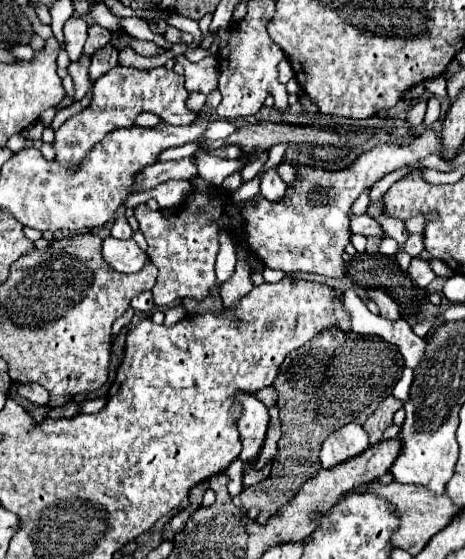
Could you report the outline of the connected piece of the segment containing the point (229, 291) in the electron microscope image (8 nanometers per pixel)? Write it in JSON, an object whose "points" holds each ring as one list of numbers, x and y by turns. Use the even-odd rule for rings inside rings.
{"points":[[236,247,236,253,238,253,238,263,236,263,236,271,234,275,230,277,230,281,226,281,224,285,220,285,220,295,222,295,222,303,226,309,234,309,236,303,246,295,250,293,250,289,254,287,252,281,250,281,250,267,246,263,246,249,238,249]]}

